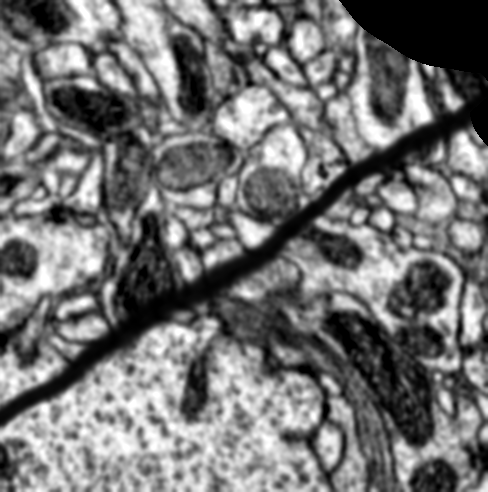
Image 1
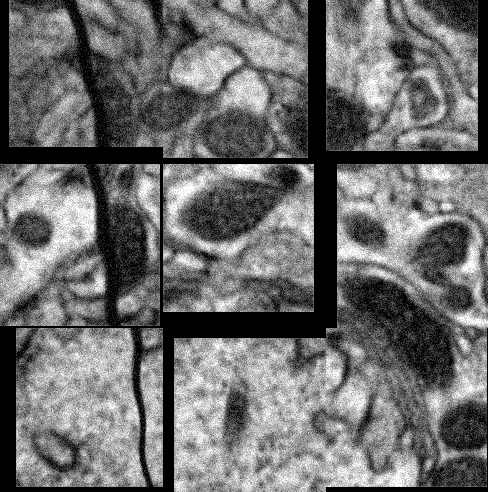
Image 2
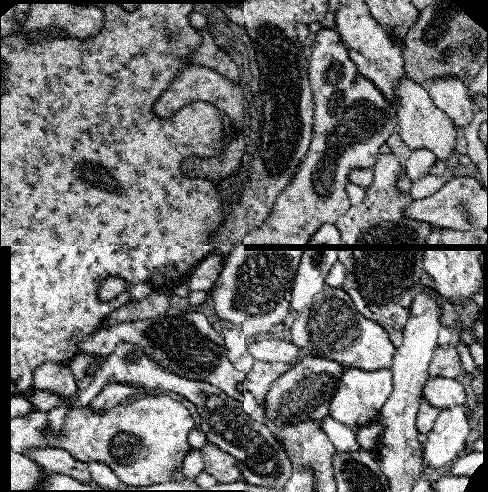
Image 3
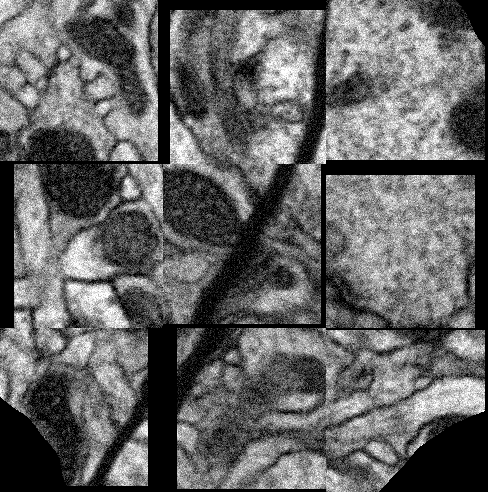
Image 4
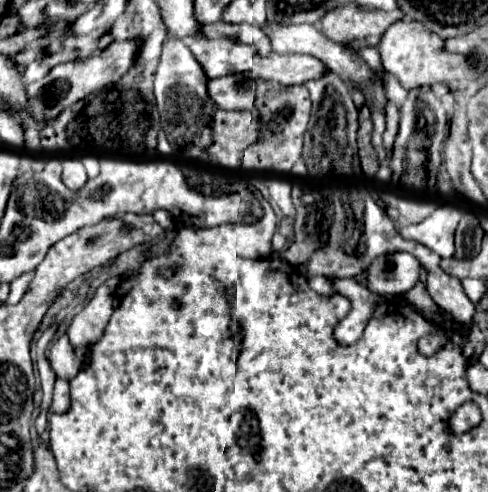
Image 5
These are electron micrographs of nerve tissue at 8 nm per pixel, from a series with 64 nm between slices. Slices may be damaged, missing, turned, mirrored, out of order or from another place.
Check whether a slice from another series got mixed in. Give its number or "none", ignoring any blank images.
none

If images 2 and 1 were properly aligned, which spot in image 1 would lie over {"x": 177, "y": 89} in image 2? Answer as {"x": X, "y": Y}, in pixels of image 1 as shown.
{"x": 222, "y": 139}

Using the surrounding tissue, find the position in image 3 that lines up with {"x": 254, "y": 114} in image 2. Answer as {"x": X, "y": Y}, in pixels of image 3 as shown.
{"x": 356, "y": 327}

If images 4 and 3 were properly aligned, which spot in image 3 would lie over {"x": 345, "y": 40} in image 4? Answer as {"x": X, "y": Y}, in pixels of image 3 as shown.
{"x": 89, "y": 118}

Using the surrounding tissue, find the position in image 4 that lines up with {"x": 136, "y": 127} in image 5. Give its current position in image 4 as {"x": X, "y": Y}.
{"x": 96, "y": 195}

